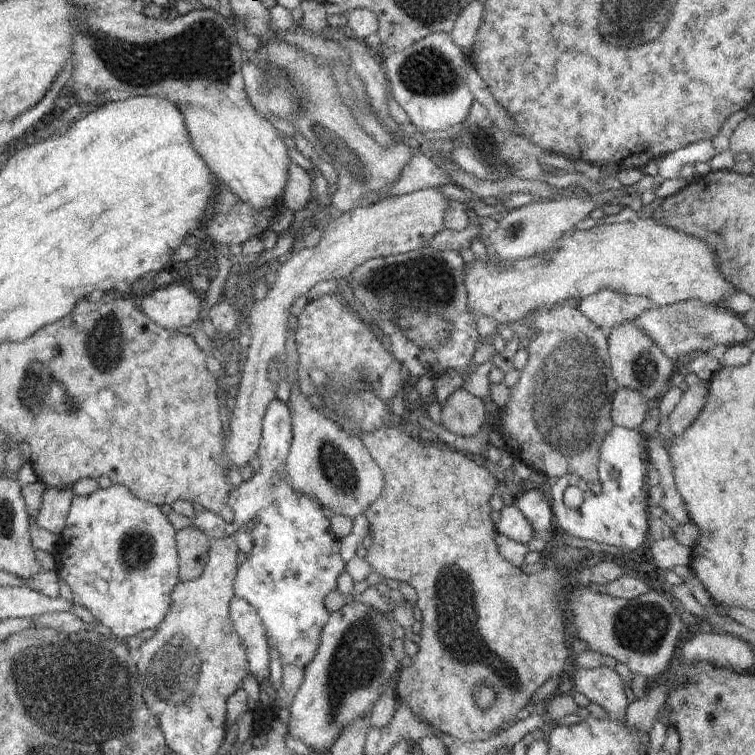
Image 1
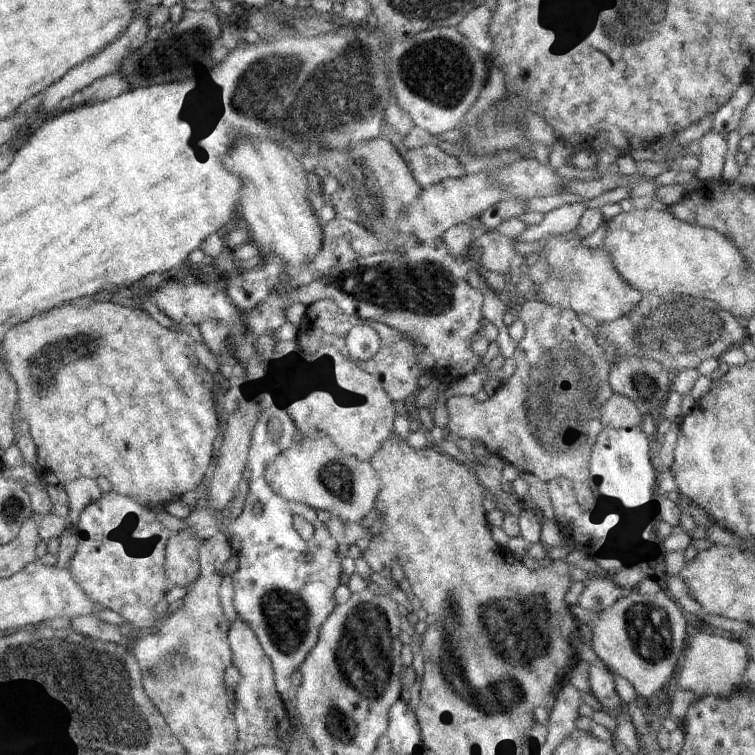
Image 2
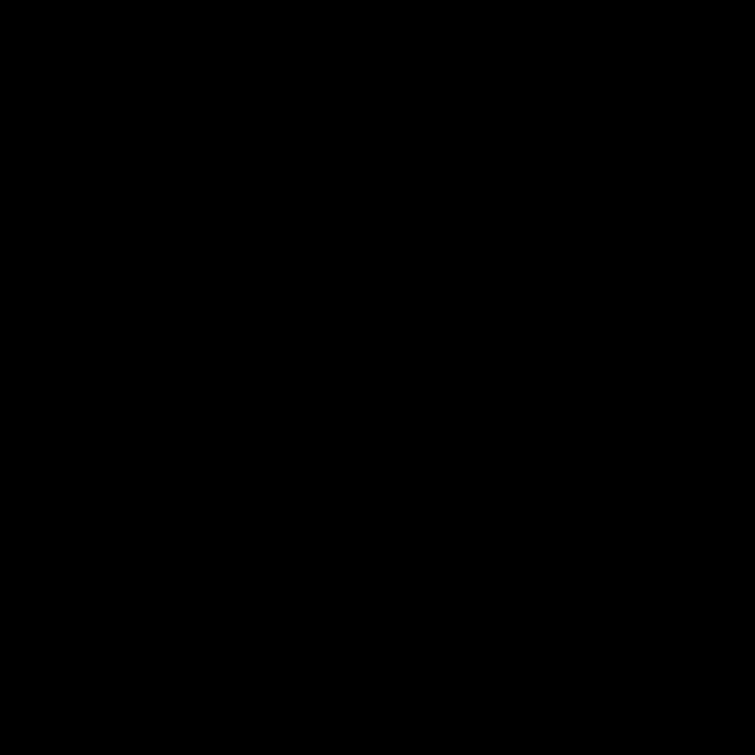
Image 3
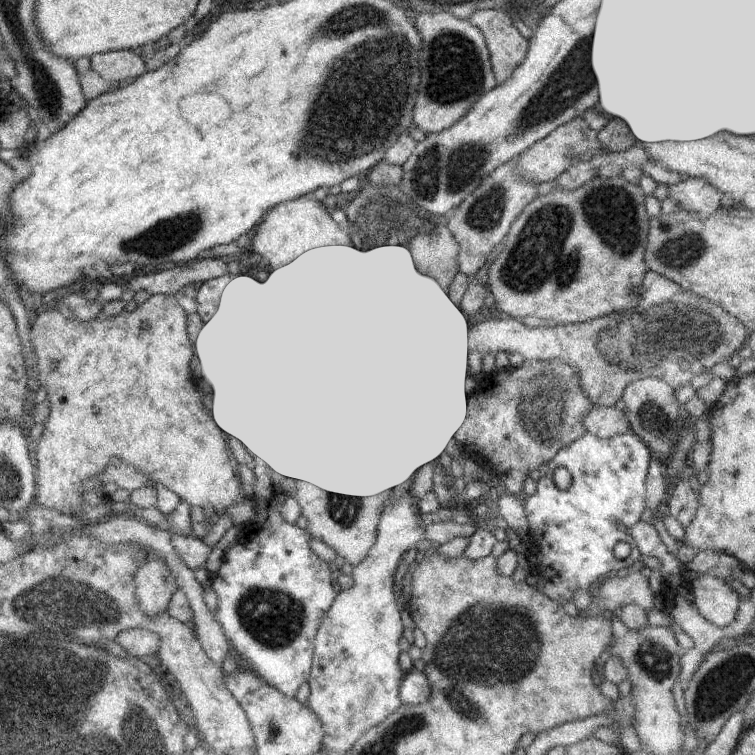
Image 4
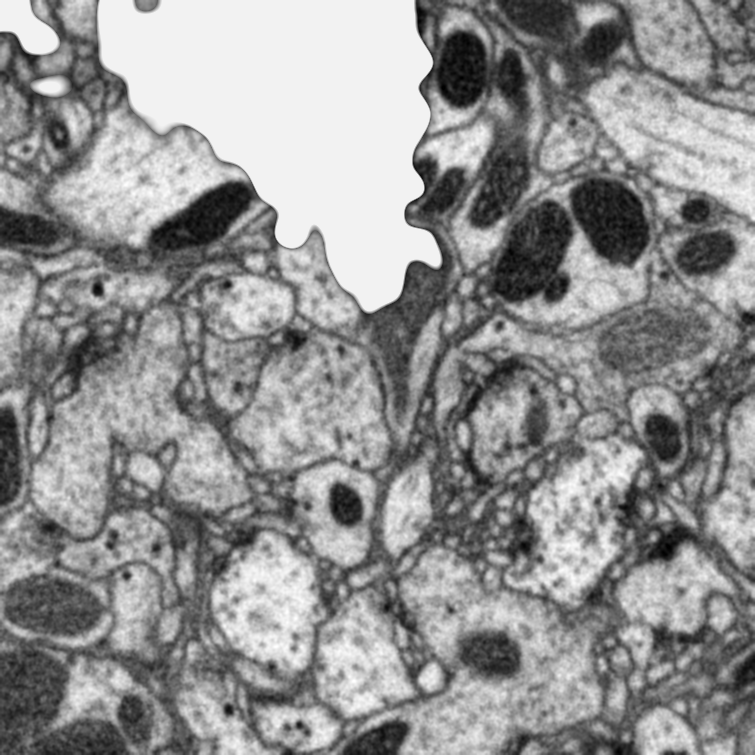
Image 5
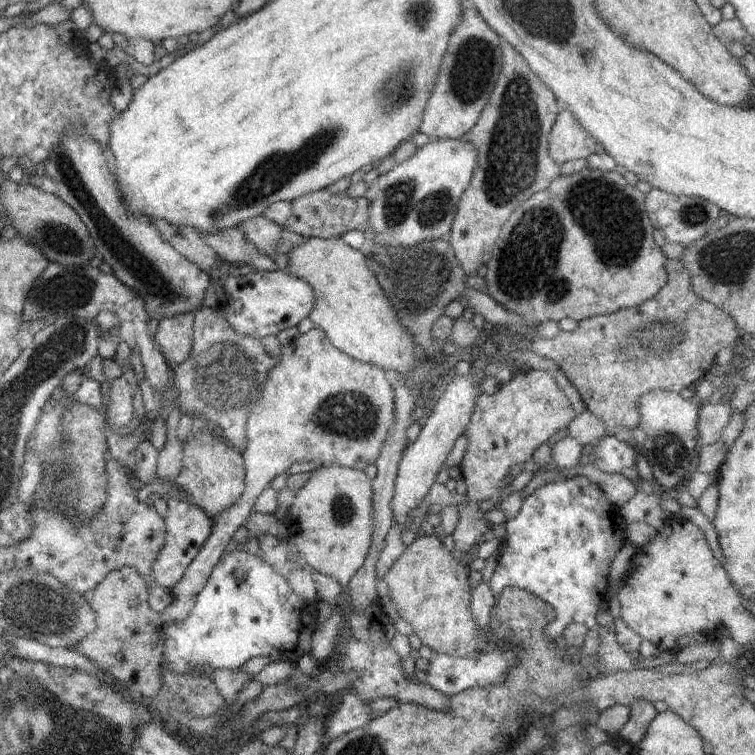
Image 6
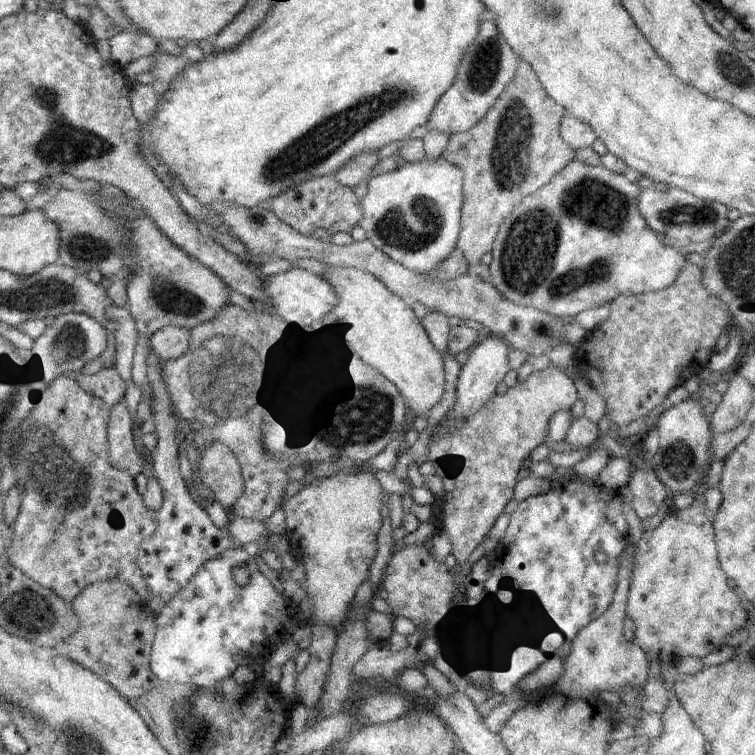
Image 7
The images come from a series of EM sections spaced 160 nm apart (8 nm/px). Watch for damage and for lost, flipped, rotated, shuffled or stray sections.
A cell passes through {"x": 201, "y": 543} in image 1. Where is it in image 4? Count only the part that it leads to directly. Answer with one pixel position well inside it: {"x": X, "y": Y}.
{"x": 156, "y": 584}

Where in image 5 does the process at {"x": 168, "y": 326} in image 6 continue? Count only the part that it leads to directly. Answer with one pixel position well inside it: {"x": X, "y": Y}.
{"x": 193, "y": 324}

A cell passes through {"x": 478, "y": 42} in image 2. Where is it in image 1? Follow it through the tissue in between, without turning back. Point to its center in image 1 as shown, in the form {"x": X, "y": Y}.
{"x": 463, "y": 36}

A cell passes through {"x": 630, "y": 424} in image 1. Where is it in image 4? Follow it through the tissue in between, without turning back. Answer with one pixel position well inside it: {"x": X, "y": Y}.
{"x": 604, "y": 422}

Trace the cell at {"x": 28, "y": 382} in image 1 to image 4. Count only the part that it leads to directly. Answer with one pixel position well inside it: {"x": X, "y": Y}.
{"x": 122, "y": 387}

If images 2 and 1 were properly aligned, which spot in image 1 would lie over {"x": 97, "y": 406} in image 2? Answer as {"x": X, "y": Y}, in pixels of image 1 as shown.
{"x": 97, "y": 406}

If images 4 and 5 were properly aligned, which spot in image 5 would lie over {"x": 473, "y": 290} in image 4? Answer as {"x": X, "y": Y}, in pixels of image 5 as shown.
{"x": 473, "y": 290}

